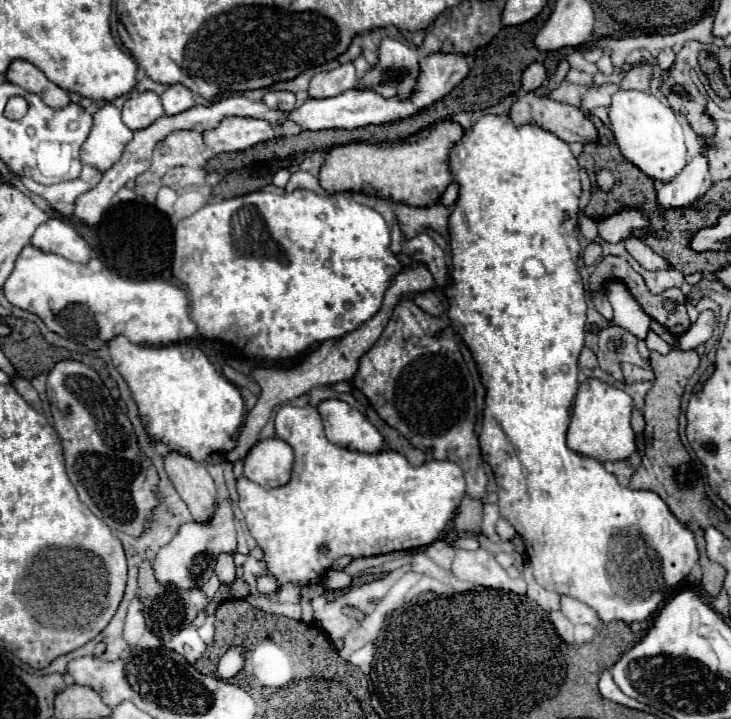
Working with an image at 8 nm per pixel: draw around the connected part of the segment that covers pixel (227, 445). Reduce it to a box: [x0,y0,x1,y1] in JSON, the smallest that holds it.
[109,335,245,463]

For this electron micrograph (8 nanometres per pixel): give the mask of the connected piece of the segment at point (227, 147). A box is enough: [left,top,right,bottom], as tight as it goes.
[203,117,273,155]

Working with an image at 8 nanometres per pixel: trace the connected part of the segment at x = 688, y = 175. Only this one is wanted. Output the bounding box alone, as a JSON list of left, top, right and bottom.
[655,155,709,211]

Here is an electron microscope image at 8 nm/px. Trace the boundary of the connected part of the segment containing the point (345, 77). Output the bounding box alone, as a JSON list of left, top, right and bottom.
[309,63,357,99]

